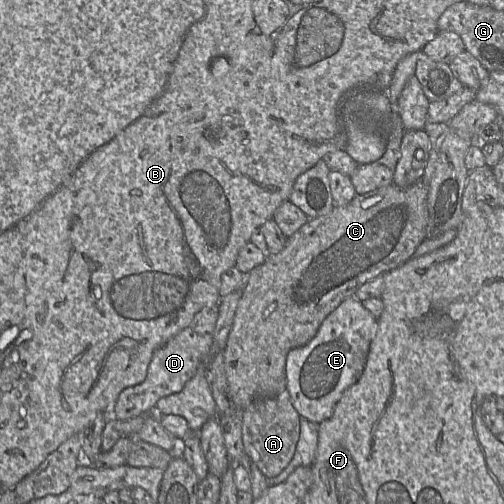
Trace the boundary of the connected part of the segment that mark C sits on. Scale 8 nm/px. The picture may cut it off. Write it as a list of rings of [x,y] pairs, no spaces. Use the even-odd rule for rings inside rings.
[[[422,179],[405,188],[392,183],[365,194],[356,194],[347,205],[334,206],[329,214],[309,219],[287,238],[281,252],[267,254],[263,264],[245,274],[246,283],[223,351],[229,394],[236,406],[246,409],[256,399],[272,398],[284,391],[289,351],[309,343],[324,319],[344,300],[353,297],[363,284],[413,258],[415,250],[426,238],[427,196],[428,190]]]

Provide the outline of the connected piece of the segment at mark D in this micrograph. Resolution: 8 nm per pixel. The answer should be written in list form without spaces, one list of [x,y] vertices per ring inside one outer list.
[[[219,305],[203,308],[195,315],[189,326],[157,348],[149,363],[146,378],[140,384],[125,388],[119,394],[117,401],[111,407],[111,418],[125,421],[139,415],[150,415],[160,398],[183,389],[203,361],[206,362],[208,369],[218,316]]]

